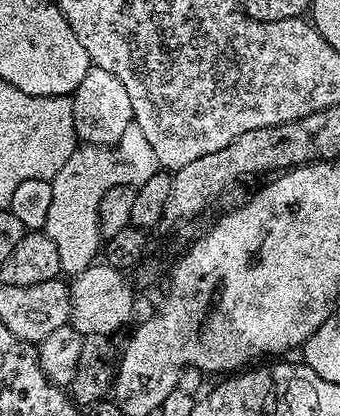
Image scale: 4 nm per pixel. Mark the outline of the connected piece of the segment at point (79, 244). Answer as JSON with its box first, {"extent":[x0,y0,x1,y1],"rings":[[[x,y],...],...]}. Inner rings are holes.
{"extent":[42,123,157,274],"rings":[[[136,123],[130,125],[117,144],[107,148],[77,147],[66,166],[62,166],[62,170],[58,170],[58,174],[51,179],[54,198],[50,201],[50,214],[42,229],[50,238],[50,242],[58,246],[61,273],[78,274],[97,259],[102,248],[102,237],[96,215],[102,194],[119,184],[129,184],[137,189],[157,170],[154,150],[150,150],[146,134],[142,134]]]}

